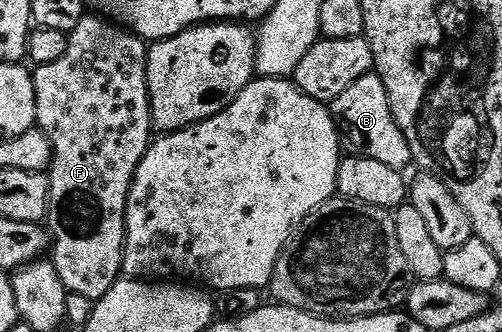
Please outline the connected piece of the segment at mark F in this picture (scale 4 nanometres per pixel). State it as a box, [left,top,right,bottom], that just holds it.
[32,16,155,304]

